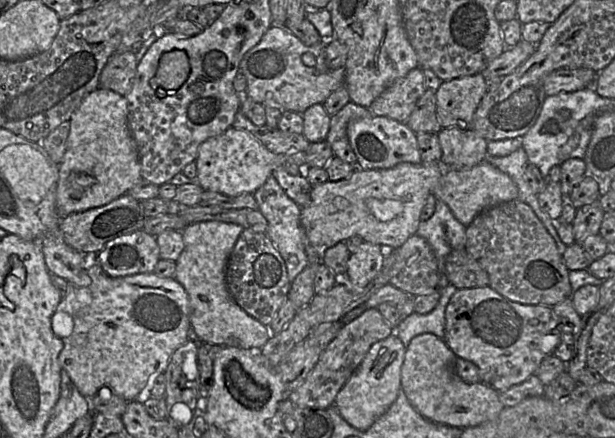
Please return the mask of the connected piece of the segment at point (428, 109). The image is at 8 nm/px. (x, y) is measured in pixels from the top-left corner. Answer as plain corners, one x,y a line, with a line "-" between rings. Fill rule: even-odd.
427,89
418,100
415,110
412,112
406,125
414,133
436,133
442,126
437,117
437,98
435,91

